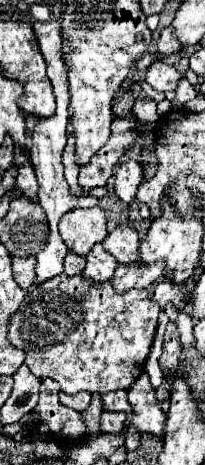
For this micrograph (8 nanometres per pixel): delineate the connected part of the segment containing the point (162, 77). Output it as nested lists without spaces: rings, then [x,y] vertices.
[[[155,61],[149,69],[147,69],[147,77],[145,81],[155,89],[155,91],[175,91],[177,89],[177,81],[181,79],[181,73],[177,73],[177,69],[173,65],[167,65],[163,61]]]

